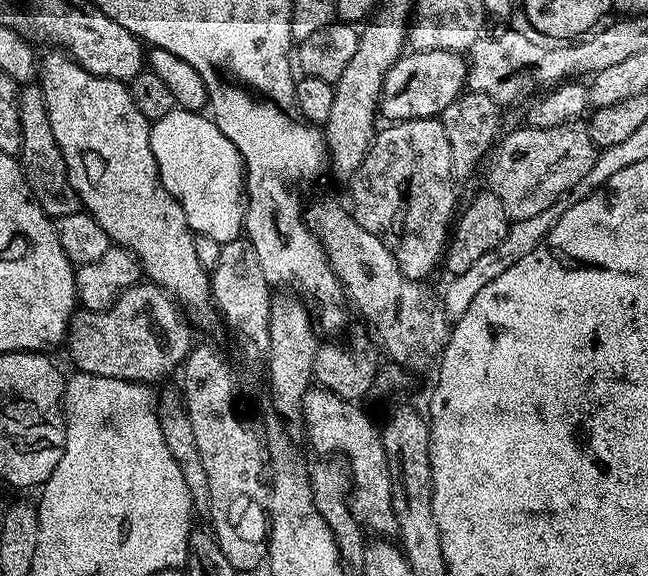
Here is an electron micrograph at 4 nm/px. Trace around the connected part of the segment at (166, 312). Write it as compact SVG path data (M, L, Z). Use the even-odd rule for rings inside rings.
M141 282L133 288L127 288L105 312L81 311L73 319L66 333L66 349L68 348L69 358L76 363L75 367L81 372L98 374L106 378L134 380L138 384L152 386L155 385L155 380L166 379L175 368L177 371L188 353L193 351L191 327L193 328L193 325L189 317L173 297L154 283Z

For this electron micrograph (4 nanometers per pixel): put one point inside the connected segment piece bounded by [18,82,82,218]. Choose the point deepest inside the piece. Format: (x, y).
(44, 169)

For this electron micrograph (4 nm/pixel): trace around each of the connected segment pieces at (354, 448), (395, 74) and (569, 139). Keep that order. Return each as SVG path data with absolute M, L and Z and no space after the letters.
M313 386L302 398L302 428L308 431L308 440L317 457L328 458L331 452L341 452L348 459L346 472L350 477L350 503L352 513L360 527L380 538L397 535L394 506L392 505L392 479L386 462L384 437L375 424L360 409L359 403L344 400L330 390Z
M444 50L403 53L383 80L379 113L385 121L393 123L435 119L465 91L467 80L467 59L461 53Z
M580 120L549 128L520 126L499 141L496 161L488 172L490 190L502 198L509 221L534 218L534 214L542 214L542 210L554 206L560 196L582 182L582 178L590 174L590 166L594 166L597 155L587 123Z

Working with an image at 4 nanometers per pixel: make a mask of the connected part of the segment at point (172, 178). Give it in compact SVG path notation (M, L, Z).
M175 107L170 114L151 125L150 146L158 162L158 170L166 190L182 206L186 213L186 222L195 235L209 235L220 244L241 239L244 232L244 209L246 207L246 169L240 151L218 130L218 126L207 115L200 112L188 112Z

